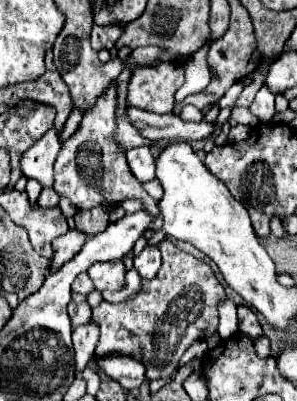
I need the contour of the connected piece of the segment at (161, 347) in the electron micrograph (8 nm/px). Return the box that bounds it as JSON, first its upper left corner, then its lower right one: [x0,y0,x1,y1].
[93,239,227,381]

